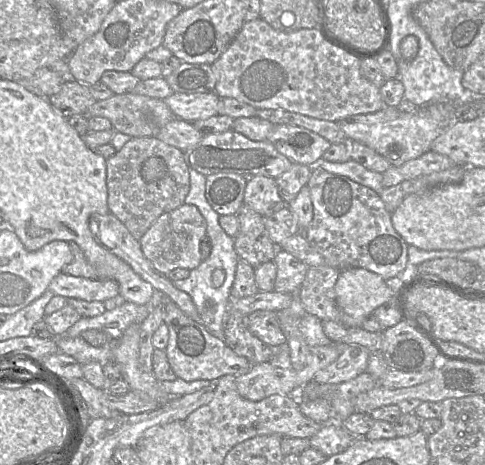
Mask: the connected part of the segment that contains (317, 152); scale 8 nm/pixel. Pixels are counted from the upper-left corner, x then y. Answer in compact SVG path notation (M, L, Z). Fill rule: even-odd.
M289 124L275 125L266 140L292 163L306 164L310 167L317 165L332 144L315 132Z

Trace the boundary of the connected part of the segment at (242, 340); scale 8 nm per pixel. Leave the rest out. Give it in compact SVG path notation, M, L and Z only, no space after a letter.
M230 308L224 324L224 342L252 365L270 363L273 358L273 348L249 331L248 315Z

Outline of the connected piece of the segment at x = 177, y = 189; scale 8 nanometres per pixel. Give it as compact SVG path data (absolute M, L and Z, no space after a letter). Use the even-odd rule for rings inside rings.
M157 137L131 138L120 151L108 158L106 163L110 212L126 226L135 239L140 240L162 214L185 204L185 198L190 190L190 167L185 161L184 152Z

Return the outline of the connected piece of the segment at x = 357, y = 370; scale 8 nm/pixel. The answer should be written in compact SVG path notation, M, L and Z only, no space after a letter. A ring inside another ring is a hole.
M335 344L340 345L339 357L325 369L318 371L313 381L320 384L340 384L367 372L371 354L368 348L358 344Z

